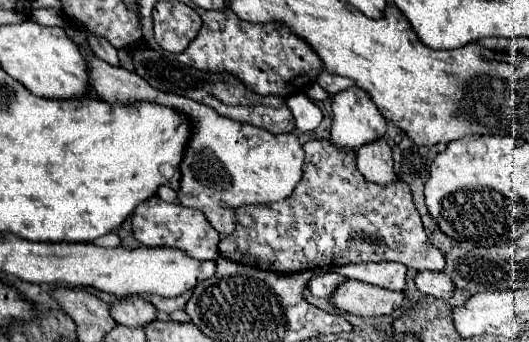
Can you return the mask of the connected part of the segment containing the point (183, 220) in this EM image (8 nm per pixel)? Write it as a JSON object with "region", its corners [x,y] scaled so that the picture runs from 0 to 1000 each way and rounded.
{"region":[[[299,570],[268,588],[253,611],[250,687],[272,722],[329,722],[378,763],[408,763],[416,751],[416,740],[412,740],[416,687],[412,687],[412,675],[405,675],[405,664],[397,664],[397,652],[382,629],[382,617],[314,594]]]}

